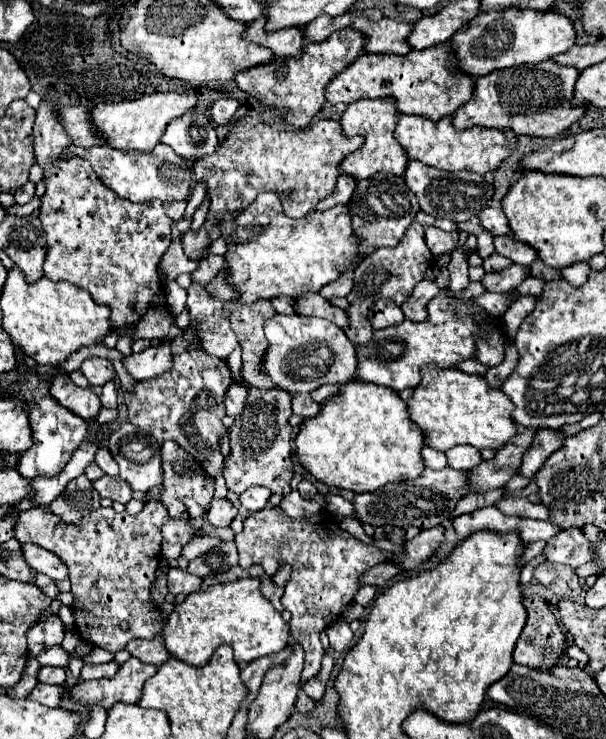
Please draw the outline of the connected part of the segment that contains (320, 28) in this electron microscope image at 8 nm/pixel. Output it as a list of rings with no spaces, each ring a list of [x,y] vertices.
[[[349,10],[349,12],[345,12],[343,16],[333,16],[333,18],[331,18],[331,16],[319,16],[319,18],[315,18],[311,24],[303,26],[303,32],[305,32],[305,36],[307,36],[309,40],[313,40],[313,42],[323,42],[323,40],[327,40],[333,32],[347,28],[347,26],[353,22],[355,16],[359,16],[359,10]]]

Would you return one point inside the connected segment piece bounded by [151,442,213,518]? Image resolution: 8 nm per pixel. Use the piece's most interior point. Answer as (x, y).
(183, 477)

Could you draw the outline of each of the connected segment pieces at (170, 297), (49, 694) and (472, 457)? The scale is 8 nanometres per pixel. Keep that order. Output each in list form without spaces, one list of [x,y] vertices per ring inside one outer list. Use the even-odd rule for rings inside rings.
[[[169,282],[165,286],[165,302],[167,302],[173,316],[179,316],[183,312],[185,300],[187,300],[187,292],[177,282]]]
[[[37,684],[33,692],[29,694],[29,698],[41,704],[47,704],[47,706],[59,706],[65,694],[67,694],[65,684],[59,684],[59,686],[57,684]]]
[[[455,446],[455,448],[449,448],[445,454],[449,460],[449,466],[455,470],[471,470],[483,462],[479,450],[471,446]]]

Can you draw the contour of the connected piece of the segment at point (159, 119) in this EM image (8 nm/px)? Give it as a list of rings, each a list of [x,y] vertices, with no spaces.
[[[155,92],[143,96],[139,100],[125,100],[125,102],[103,102],[91,110],[93,124],[101,132],[107,146],[119,150],[137,150],[137,152],[151,152],[159,138],[163,136],[163,128],[183,116],[185,112],[193,110],[197,104],[195,94],[177,94],[177,92]]]

